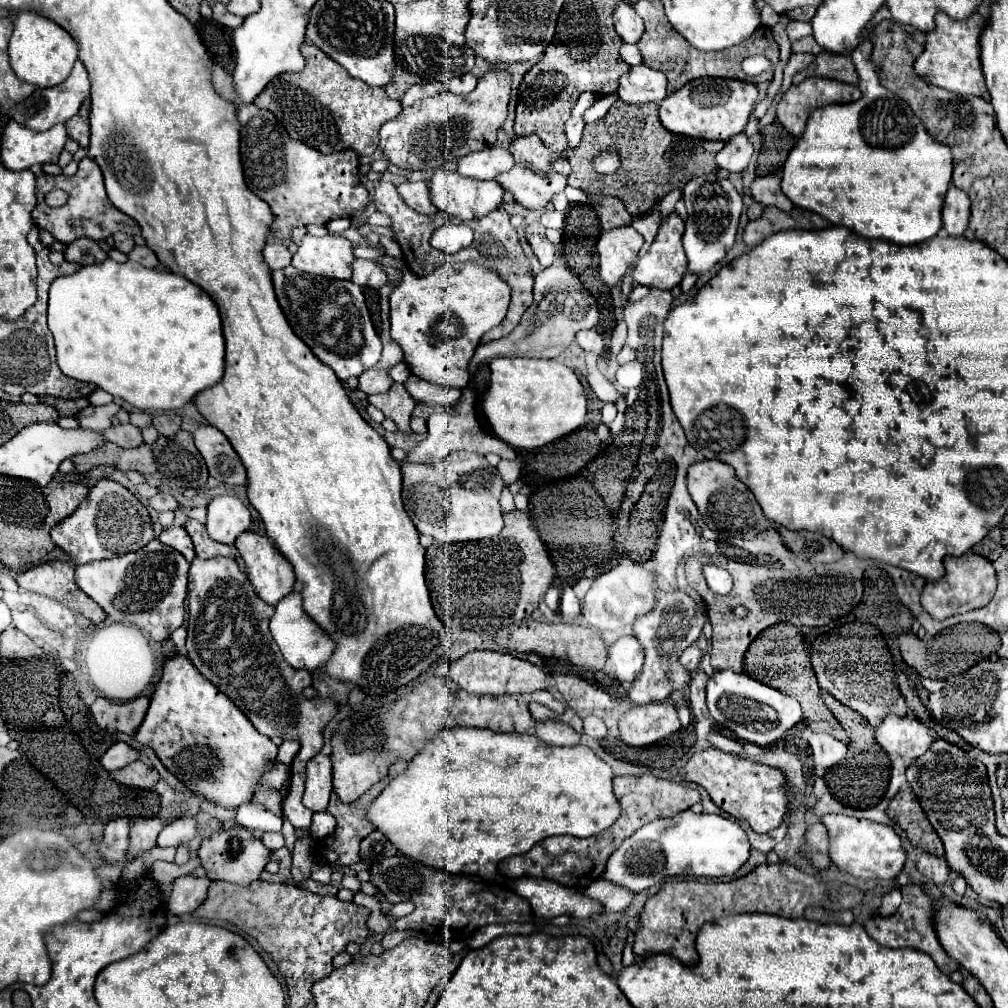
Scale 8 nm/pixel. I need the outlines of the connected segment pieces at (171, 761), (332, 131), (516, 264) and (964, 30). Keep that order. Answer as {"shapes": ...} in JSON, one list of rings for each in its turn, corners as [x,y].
{"shapes":[[[[174,657],[164,663],[162,679],[158,681],[150,699],[150,709],[132,737],[138,743],[150,747],[164,763],[164,767],[192,793],[224,809],[238,809],[244,803],[254,803],[256,791],[264,787],[262,777],[272,771],[278,753],[278,747],[266,735],[258,733],[250,719],[224,693],[208,683],[208,679],[204,679],[186,657]]],[[[304,41],[300,51],[306,59],[304,71],[284,73],[272,79],[272,83],[256,97],[254,105],[272,111],[292,139],[302,141],[320,153],[352,149],[362,157],[372,155],[376,151],[380,127],[402,111],[400,101],[386,97],[382,87],[370,87],[364,81],[352,79],[310,41]]],[[[502,207],[496,209],[496,211],[490,211],[488,215],[484,215],[480,219],[468,221],[468,227],[474,231],[474,243],[458,253],[458,261],[474,261],[474,263],[492,267],[500,275],[504,275],[504,279],[512,287],[510,317],[504,317],[504,321],[496,329],[492,329],[492,331],[488,331],[488,335],[484,335],[482,343],[488,343],[488,341],[502,339],[504,335],[508,335],[518,325],[522,313],[532,305],[532,283],[534,283],[534,277],[530,273],[530,263],[528,263],[528,259],[522,253],[516,229],[510,225],[510,217],[508,217],[508,213]]],[[[944,13],[936,15],[936,27],[926,33],[924,51],[914,63],[914,71],[928,83],[936,87],[944,87],[948,91],[960,95],[986,95],[984,77],[980,71],[980,57],[978,57],[978,35],[984,27],[986,19],[978,13],[972,13],[968,19],[954,21]]]]}

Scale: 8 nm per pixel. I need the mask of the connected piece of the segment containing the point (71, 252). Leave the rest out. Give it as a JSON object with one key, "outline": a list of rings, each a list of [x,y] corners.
{"outline":[[[76,239],[68,245],[64,257],[66,257],[66,261],[74,261],[74,263],[80,263],[80,265],[94,265],[94,263],[102,263],[108,255],[100,249],[98,241]]]}

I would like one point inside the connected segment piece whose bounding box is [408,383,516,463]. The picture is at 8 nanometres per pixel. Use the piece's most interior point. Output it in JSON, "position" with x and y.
{"position":[457,429]}

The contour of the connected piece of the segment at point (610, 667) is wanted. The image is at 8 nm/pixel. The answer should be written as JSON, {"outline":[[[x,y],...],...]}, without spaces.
{"outline":[[[624,635],[608,647],[608,661],[605,667],[607,675],[622,681],[632,681],[642,671],[644,649],[636,637]]]}

